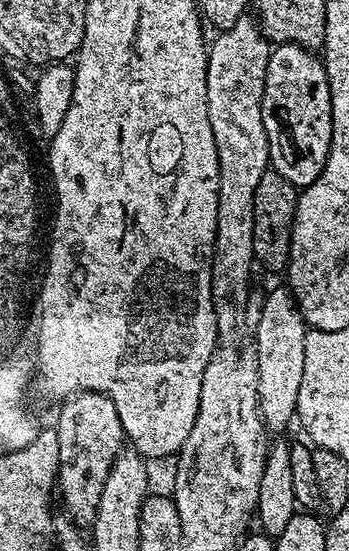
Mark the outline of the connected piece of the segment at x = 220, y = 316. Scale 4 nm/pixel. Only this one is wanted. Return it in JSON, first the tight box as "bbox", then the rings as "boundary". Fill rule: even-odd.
{"bbox":[207,18,273,336],"boundary":[[[254,18],[238,19],[232,27],[219,31],[215,40],[210,40],[207,49],[207,104],[209,105],[209,125],[213,125],[213,141],[217,145],[217,161],[219,162],[219,192],[217,193],[217,233],[211,258],[211,300],[215,306],[215,324],[220,336],[231,335],[239,327],[239,318],[244,318],[245,308],[251,291],[251,267],[255,263],[253,253],[253,197],[262,175],[269,169],[269,149],[265,137],[265,121],[261,121],[261,101],[265,89],[265,69],[269,65],[269,57],[273,50],[272,44],[263,35],[258,22]]]}

